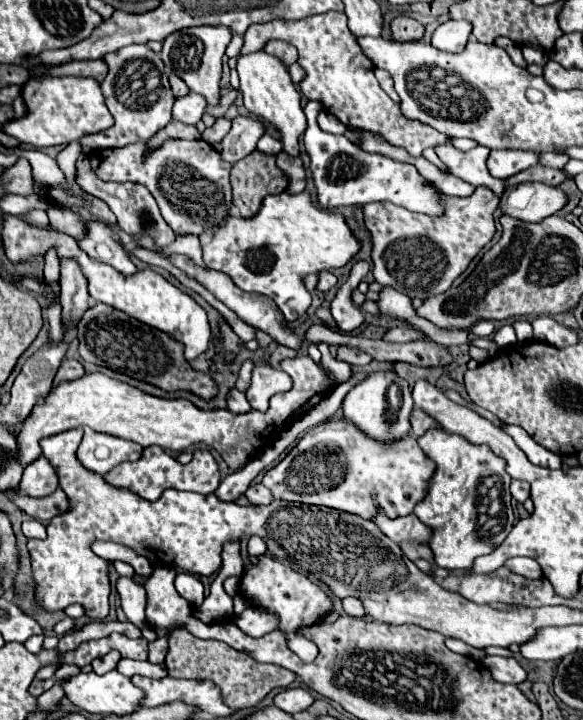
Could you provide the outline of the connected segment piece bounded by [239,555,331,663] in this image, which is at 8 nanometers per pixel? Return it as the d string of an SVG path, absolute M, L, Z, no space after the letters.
M259 557L257 565L253 565L243 577L239 585L239 593L247 599L259 605L261 609L275 611L281 619L281 631L287 633L289 649L293 649L305 663L311 663L317 657L317 647L313 641L305 639L303 635L297 635L297 629L301 625L313 625L319 621L321 615L325 615L331 609L331 599L327 597L325 591L321 591L305 573L289 567L287 563L281 563L279 559L273 557Z

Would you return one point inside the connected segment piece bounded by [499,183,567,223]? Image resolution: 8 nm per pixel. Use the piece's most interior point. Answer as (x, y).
(546, 201)

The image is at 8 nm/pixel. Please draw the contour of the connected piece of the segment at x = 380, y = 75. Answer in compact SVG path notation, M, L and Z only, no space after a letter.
M375 69L375 77L377 77L381 89L383 89L393 101L399 102L400 98L398 94L395 93L395 89L393 89L393 79L391 79L391 75L389 75L387 71L383 71L383 69Z

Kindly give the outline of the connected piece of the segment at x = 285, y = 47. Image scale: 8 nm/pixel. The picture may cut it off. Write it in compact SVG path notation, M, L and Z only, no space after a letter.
M269 41L265 45L265 53L269 55L275 55L277 59L283 61L283 65L293 65L297 61L297 49L285 41Z

